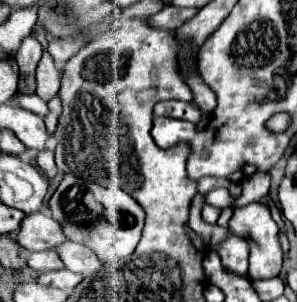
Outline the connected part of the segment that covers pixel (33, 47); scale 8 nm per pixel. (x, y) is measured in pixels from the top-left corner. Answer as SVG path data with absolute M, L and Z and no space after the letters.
M28 35L18 53L16 53L16 63L20 67L20 83L18 83L18 89L22 93L34 93L36 91L36 79L34 79L34 71L36 71L36 65L42 57L42 45L32 37Z

